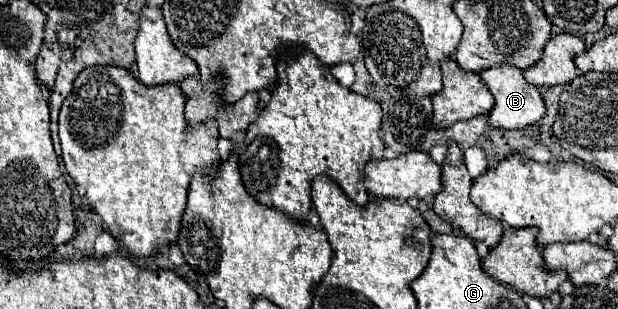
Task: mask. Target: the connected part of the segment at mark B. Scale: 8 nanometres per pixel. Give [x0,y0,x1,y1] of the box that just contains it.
[481,64,545,130]

